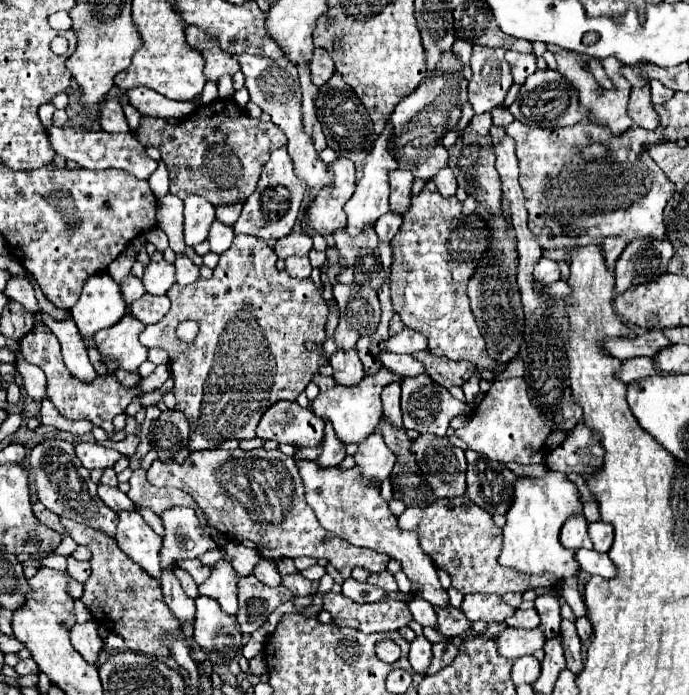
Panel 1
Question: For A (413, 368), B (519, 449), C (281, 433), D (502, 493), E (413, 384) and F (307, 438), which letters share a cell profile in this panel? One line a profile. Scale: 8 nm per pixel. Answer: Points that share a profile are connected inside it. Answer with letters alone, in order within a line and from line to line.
A
B
C F
D
E

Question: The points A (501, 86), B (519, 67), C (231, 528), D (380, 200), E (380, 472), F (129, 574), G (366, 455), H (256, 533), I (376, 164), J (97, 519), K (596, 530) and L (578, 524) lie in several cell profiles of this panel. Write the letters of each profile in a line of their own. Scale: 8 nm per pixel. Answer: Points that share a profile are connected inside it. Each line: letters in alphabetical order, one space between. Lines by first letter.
A
B
C H
D I
E G
F
J
K
L

